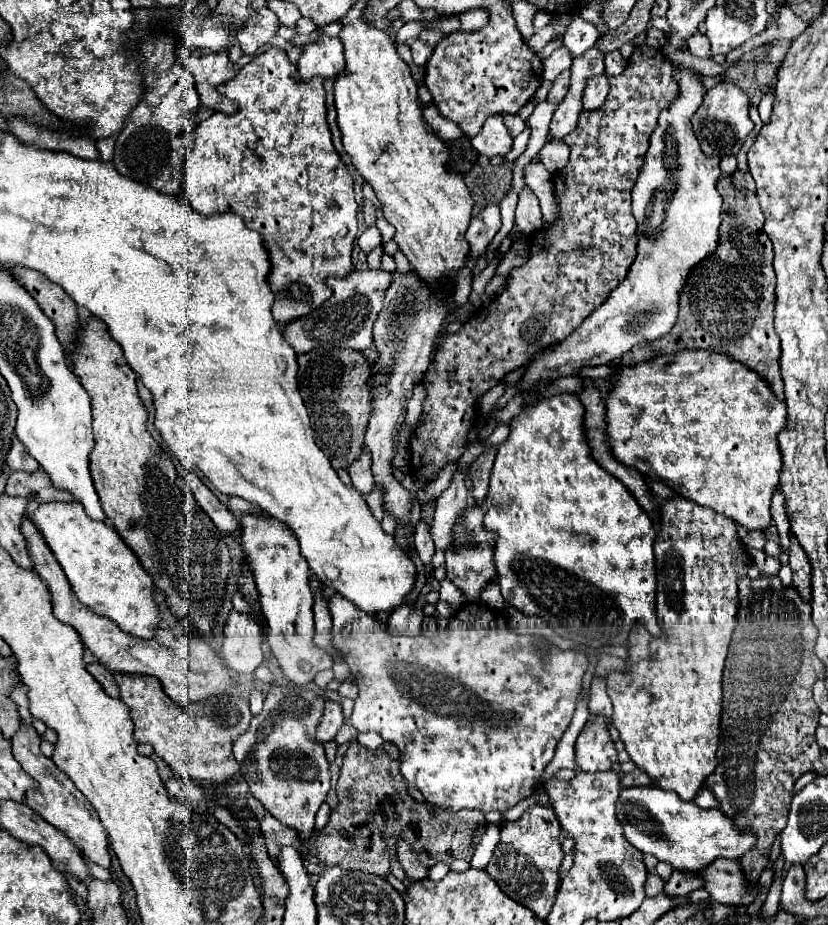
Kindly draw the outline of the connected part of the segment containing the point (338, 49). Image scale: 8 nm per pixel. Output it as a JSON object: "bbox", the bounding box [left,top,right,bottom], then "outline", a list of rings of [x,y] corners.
{"bbox":[297,35,345,81],"outline":[[[323,35],[319,41],[305,45],[297,69],[303,81],[311,81],[313,77],[335,79],[345,69],[341,39]]]}

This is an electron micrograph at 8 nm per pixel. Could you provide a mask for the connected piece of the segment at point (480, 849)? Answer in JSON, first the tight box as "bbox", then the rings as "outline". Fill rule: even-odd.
{"bbox":[470,824,500,870],"outline":[[[488,824],[487,831],[482,837],[479,845],[475,849],[472,860],[470,861],[470,867],[477,870],[484,870],[491,857],[493,851],[500,841],[500,830],[496,824]]]}

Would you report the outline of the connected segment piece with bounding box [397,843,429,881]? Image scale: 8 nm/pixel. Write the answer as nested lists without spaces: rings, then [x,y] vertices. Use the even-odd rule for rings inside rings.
[[[399,843],[399,847],[397,847],[398,860],[406,876],[413,881],[427,878],[429,869],[417,859],[415,853],[410,851],[412,851],[411,847],[407,843]]]

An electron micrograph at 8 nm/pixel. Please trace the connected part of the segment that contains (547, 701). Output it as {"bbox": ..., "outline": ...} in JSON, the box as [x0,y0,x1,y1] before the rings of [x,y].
{"bbox":[329,595,587,813],"outline":[[[335,595],[329,601],[329,613],[333,617],[333,629],[331,629],[333,645],[341,651],[341,655],[343,655],[345,663],[349,665],[349,669],[351,669],[355,681],[357,681],[357,687],[359,687],[359,697],[355,699],[355,707],[353,707],[353,713],[351,713],[351,719],[349,719],[351,725],[357,731],[375,731],[385,741],[391,741],[399,747],[399,751],[401,751],[401,775],[405,777],[407,783],[415,785],[421,791],[421,795],[425,797],[427,803],[439,805],[443,809],[453,809],[453,811],[479,809],[479,811],[487,813],[487,811],[493,811],[493,809],[507,811],[509,807],[517,805],[521,799],[525,799],[533,793],[533,787],[541,779],[543,769],[553,759],[557,741],[561,739],[561,735],[565,733],[565,729],[571,723],[571,717],[573,717],[573,711],[575,711],[575,701],[577,701],[577,695],[581,691],[581,685],[583,685],[583,675],[585,675],[583,663],[587,667],[585,653],[581,653],[581,651],[563,651],[557,645],[553,645],[547,639],[537,637],[537,635],[513,633],[501,611],[489,609],[487,605],[483,605],[479,601],[465,603],[449,619],[449,625],[447,625],[445,631],[441,631],[435,637],[425,639],[425,641],[417,639],[417,643],[413,643],[413,637],[391,635],[387,631],[385,623],[375,621],[373,615],[357,609],[351,601],[347,601],[341,595]]]}

